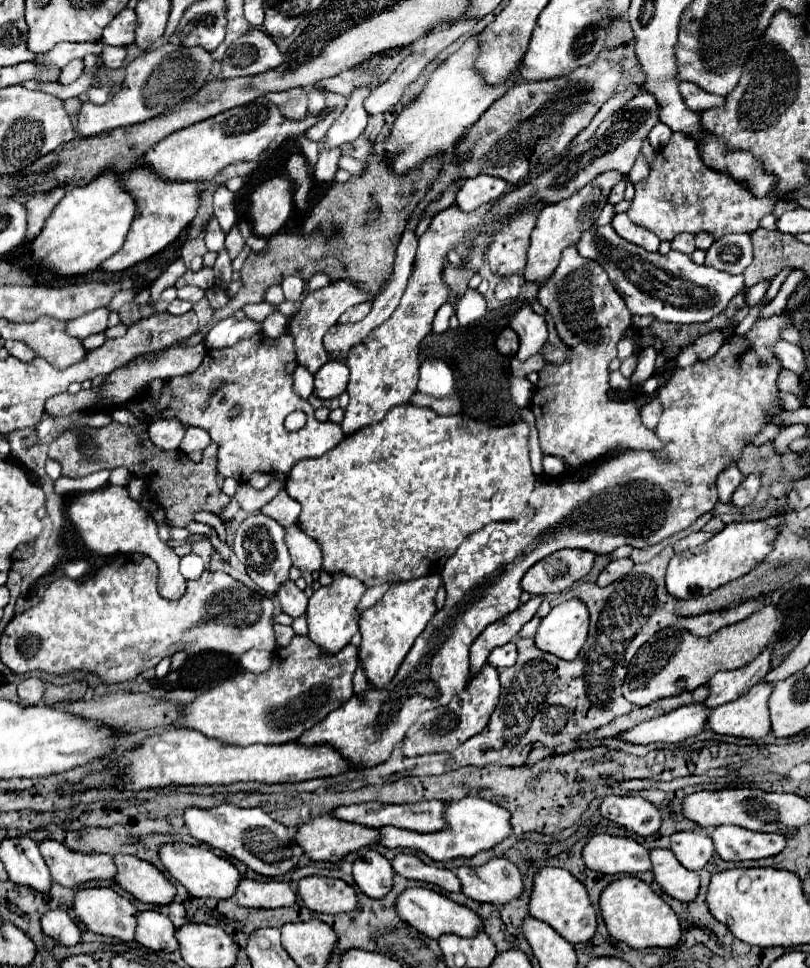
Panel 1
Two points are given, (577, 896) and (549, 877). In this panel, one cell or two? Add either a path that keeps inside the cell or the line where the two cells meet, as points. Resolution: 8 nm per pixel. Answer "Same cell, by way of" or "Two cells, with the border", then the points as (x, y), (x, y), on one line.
Same cell, by way of (562, 891)

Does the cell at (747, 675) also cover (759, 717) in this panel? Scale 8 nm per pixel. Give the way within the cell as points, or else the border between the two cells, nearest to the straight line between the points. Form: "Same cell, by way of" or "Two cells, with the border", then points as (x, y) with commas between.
Two cells, with the border (711, 709), (741, 698), (744, 694), (750, 692), (759, 681), (764, 681)

